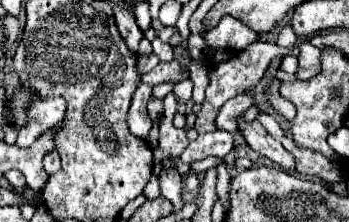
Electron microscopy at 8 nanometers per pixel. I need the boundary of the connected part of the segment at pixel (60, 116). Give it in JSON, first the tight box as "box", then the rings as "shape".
{"box":[16,98,66,148],"shape":[[[50,98],[50,100],[34,100],[30,104],[30,122],[18,132],[16,146],[18,148],[28,148],[38,134],[46,132],[54,122],[62,122],[66,114],[66,100],[64,98]]]}

